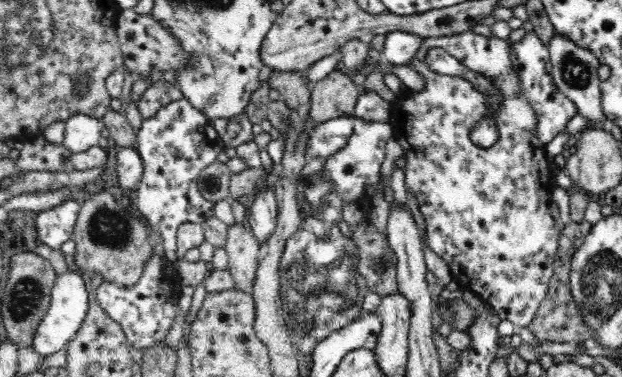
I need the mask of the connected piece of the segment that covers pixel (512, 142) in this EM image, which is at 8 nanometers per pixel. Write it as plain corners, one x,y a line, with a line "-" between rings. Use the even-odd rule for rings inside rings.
471,29
461,34
446,37
424,38
420,49
416,52
416,57
413,57
413,60
410,63
410,67
414,69
414,71
418,71
420,75
424,75
426,87
422,92
408,89
408,92
405,94
397,96
396,99
391,102
392,111
388,122
392,126
393,137
404,148
404,156
407,161
406,169
404,169
405,185
414,191
416,201
418,201
420,211
426,221
426,235
428,236
427,246
433,253
436,253
436,255
446,261
448,268
451,270
453,280
456,281
462,289
469,290
476,294
483,303
486,303
490,308
495,309
495,312
499,315
501,320
508,319
508,321
513,323
516,329
528,327
528,325
532,323
539,306
544,302
544,299
549,294
547,290
549,289
551,278
553,277
553,268
554,263
556,262
562,225
560,225
558,221
552,219
548,212
548,203
552,200
551,197
553,190
552,168
550,168
551,161
546,157
544,144
540,142
538,134
536,134
536,116
534,116
534,110
528,106
528,102
522,98
522,94
520,94
520,90
518,90
518,78
516,78
516,74
512,72
512,62
510,62
510,48
508,48
508,41
479,35
472,32
-
432,48
442,48
446,50
456,59
459,59
468,69
482,72
488,77
493,77
495,83
499,85
499,89
501,89
501,93
503,93
505,100
503,101
503,104
497,113
497,118
495,119
500,135
496,140
496,143
492,144
492,147
480,147
479,145
476,145
470,137
472,127
474,127
474,125
476,125
476,123
486,115
486,109
488,109
489,104
486,102
486,96
484,96
482,92
476,90
472,83
460,76
451,76
432,71
426,60
428,50

